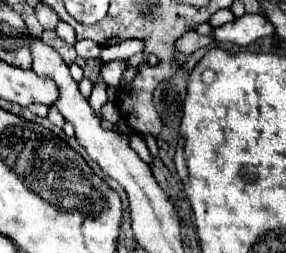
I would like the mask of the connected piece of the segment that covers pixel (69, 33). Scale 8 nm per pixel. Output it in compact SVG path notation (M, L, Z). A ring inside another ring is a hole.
M60 21L57 25L57 36L66 41L69 45L75 45L77 42L75 31L72 27L69 27L69 24Z

